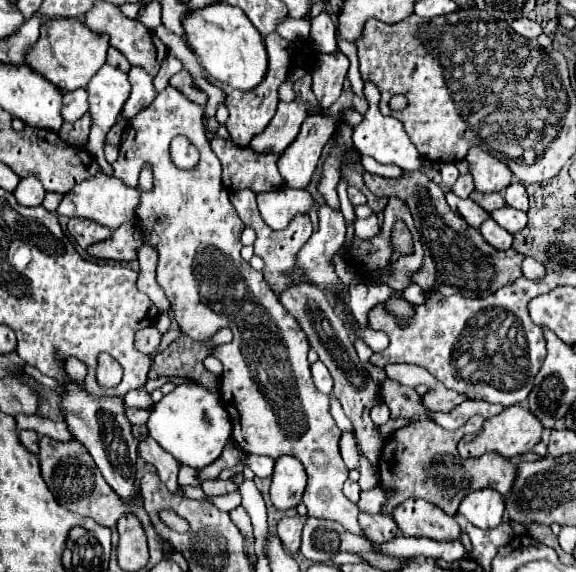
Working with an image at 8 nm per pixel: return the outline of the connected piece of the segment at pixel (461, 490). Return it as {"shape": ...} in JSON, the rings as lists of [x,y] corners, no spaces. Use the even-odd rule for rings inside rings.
{"shape":[[[472,416],[458,430],[446,430],[430,420],[420,420],[412,426],[396,430],[386,440],[378,464],[378,486],[388,494],[388,500],[382,506],[382,514],[392,516],[392,508],[396,508],[396,504],[402,504],[408,498],[422,498],[430,500],[430,504],[436,504],[448,516],[454,516],[468,492],[492,488],[500,494],[508,494],[516,478],[516,466],[510,460],[502,458],[496,452],[484,454],[480,458],[462,458],[456,450],[458,440],[466,434],[476,434],[476,430],[482,428],[482,422],[482,416]],[[382,458],[388,466],[382,466]]]}

